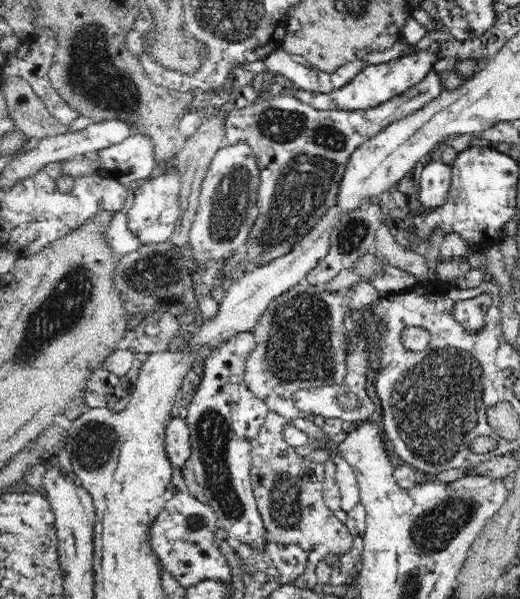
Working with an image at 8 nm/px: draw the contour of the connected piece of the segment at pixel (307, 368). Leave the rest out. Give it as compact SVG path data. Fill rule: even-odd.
M364 278L363 282L337 293L304 281L270 299L257 322L249 328L255 337L255 346L243 362L243 381L253 398L261 401L269 411L290 420L293 418L294 394L298 390L341 383L345 375L341 326L347 306L358 310L380 298L379 291Z

